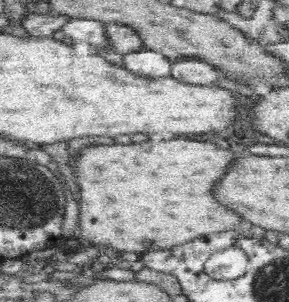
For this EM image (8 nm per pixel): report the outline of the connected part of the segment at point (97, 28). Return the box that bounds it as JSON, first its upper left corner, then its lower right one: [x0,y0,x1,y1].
[64,18,112,48]

